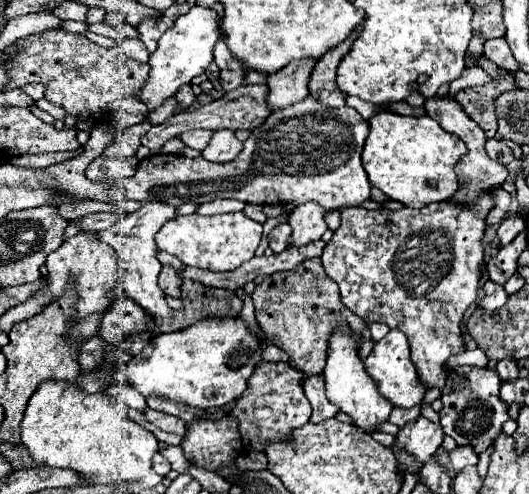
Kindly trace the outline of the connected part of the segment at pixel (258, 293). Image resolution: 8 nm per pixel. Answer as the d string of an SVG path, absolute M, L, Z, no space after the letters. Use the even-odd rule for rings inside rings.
M308 259L290 271L264 277L256 285L252 299L256 305L256 321L262 333L268 337L268 341L286 351L292 365L306 377L324 371L328 337L338 325L348 325L360 339L362 329L366 327L358 315L352 315L352 311L340 303L338 287L332 279L328 279L320 259Z

